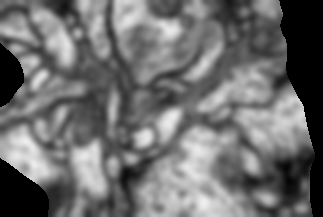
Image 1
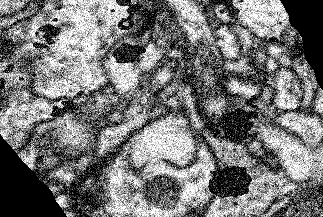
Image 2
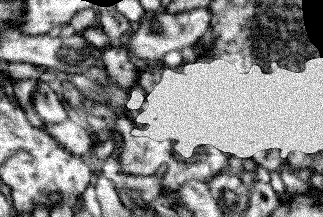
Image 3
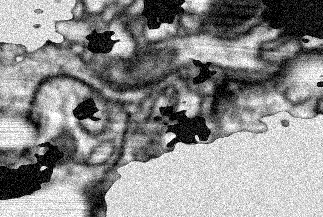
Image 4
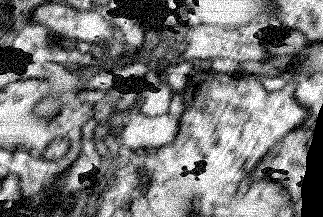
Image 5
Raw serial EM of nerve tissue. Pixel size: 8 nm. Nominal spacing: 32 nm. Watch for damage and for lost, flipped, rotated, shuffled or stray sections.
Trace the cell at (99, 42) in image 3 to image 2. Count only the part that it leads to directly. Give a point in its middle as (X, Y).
(226, 37)

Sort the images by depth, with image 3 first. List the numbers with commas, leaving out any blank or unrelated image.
3, 1, 5, 4, 2

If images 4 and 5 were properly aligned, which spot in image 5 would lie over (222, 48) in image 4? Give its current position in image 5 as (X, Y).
(228, 40)

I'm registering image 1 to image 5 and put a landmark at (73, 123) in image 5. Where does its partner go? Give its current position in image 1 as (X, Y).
(154, 68)

